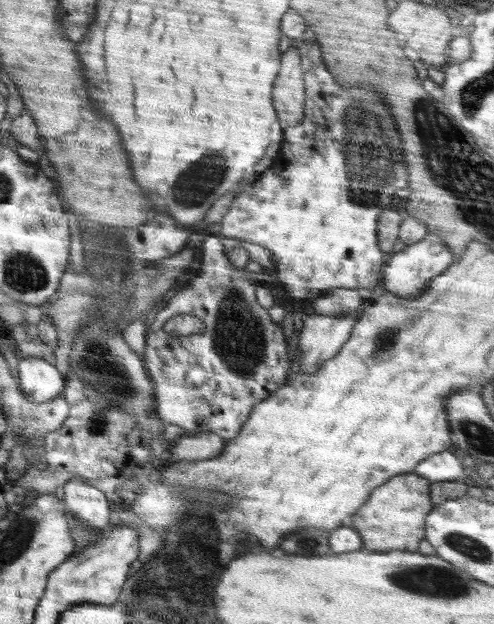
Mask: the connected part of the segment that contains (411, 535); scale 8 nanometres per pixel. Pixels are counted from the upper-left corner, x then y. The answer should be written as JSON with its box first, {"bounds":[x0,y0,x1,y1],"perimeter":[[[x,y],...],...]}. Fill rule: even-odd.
{"bounds":[350,471,433,552],"perimeter":[[[412,471],[395,475],[372,491],[364,507],[350,518],[352,527],[362,538],[361,547],[374,552],[416,552],[426,533],[426,517],[433,508],[428,492],[430,485],[430,480]]]}

